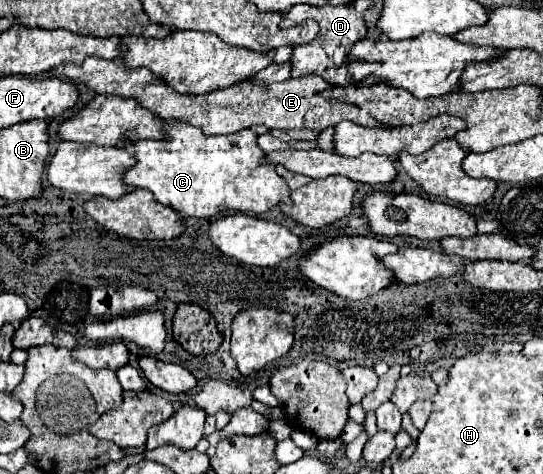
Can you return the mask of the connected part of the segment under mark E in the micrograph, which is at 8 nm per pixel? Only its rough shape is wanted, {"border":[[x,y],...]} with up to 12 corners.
{"border":[[89,56],[51,70],[97,94],[135,98],[205,136],[255,124],[385,128],[351,102],[317,100],[317,76],[177,94],[151,70]]}

